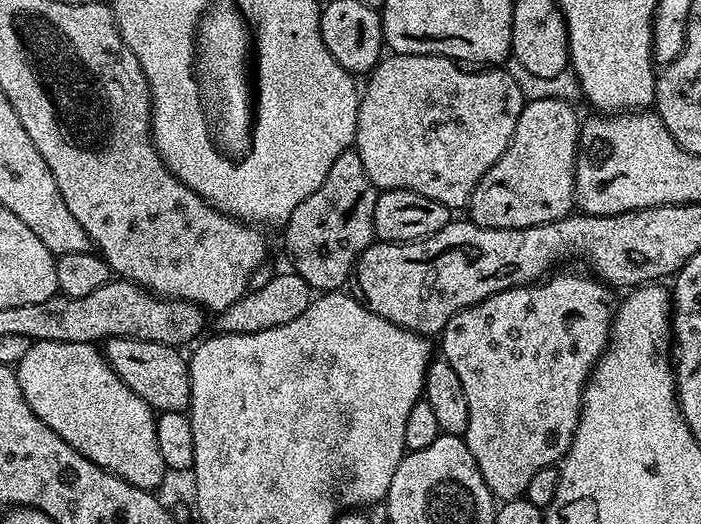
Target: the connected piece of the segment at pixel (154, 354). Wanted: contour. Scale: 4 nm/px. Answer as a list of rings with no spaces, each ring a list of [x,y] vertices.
[[[114,336],[103,345],[102,351],[118,378],[122,378],[122,382],[126,382],[126,386],[130,386],[130,390],[134,390],[154,410],[178,412],[189,407],[192,387],[188,377],[188,360],[180,357],[173,345]]]

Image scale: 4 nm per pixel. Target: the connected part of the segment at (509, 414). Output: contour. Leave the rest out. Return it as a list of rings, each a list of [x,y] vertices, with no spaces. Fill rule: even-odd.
[[[560,272],[539,282],[517,284],[464,308],[446,322],[442,356],[462,378],[470,406],[470,422],[462,439],[497,501],[521,499],[530,478],[538,470],[563,461],[576,436],[584,390],[602,355],[600,308],[596,305],[598,280],[589,275]]]

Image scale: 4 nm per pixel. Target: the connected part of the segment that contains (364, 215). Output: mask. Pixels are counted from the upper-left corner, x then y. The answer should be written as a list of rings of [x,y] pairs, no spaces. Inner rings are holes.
[[[349,150],[343,152],[338,158],[334,158],[334,162],[330,166],[328,176],[322,182],[322,186],[318,186],[318,190],[314,190],[314,194],[310,194],[302,202],[298,202],[298,206],[294,206],[294,210],[288,215],[284,228],[284,244],[288,247],[288,256],[292,259],[291,267],[304,279],[306,283],[314,290],[319,290],[321,293],[334,292],[345,287],[344,283],[349,283],[350,277],[353,275],[356,260],[359,256],[368,249],[369,244],[373,243],[374,233],[372,231],[372,215],[374,214],[374,206],[378,189],[374,182],[370,182],[370,174],[366,174],[366,166],[362,164],[362,158],[356,151]]]

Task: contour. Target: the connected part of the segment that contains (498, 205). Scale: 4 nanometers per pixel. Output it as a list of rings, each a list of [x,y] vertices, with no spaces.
[[[553,97],[542,98],[540,101],[528,100],[525,103],[512,135],[512,143],[508,145],[502,158],[498,158],[498,162],[490,166],[490,170],[480,179],[468,199],[466,212],[472,215],[469,216],[471,223],[483,228],[533,228],[552,220],[560,220],[573,211],[582,120],[581,117],[576,117],[572,106],[567,100],[556,100]]]

